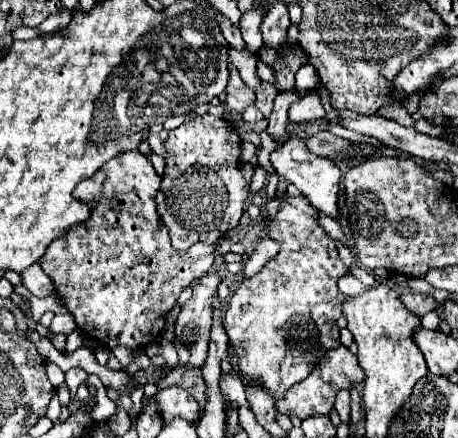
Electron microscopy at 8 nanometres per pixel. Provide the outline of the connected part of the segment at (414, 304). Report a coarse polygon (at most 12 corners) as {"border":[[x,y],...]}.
{"border":[[402,294],[408,310],[424,316],[440,306],[426,294]]}

